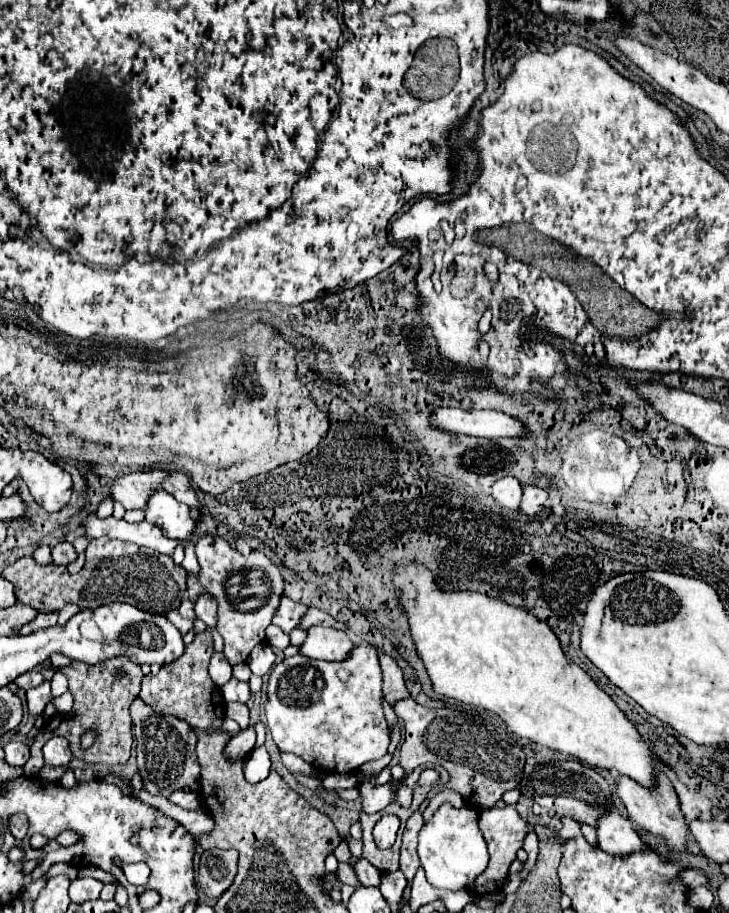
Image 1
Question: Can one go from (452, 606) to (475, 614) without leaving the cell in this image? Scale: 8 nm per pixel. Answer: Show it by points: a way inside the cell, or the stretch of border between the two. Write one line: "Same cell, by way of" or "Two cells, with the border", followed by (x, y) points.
Same cell, by way of (464, 607)

